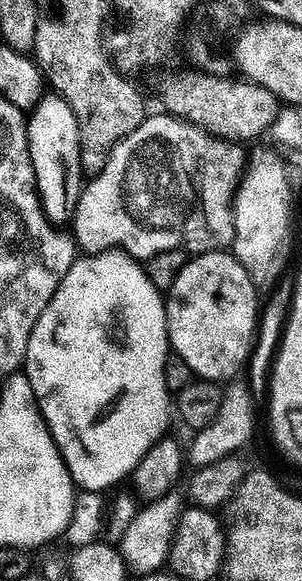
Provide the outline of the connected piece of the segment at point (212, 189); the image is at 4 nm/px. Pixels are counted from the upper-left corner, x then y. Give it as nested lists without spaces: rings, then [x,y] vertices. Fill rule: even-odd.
[[[153,115],[146,116],[146,119],[143,123],[139,123],[139,127],[135,127],[135,131],[131,131],[131,135],[127,135],[119,142],[114,149],[109,153],[109,158],[107,159],[107,163],[103,167],[103,171],[101,173],[92,174],[84,182],[83,188],[81,190],[81,194],[79,195],[79,199],[77,200],[77,205],[73,209],[73,216],[71,218],[71,226],[73,225],[73,229],[71,228],[71,236],[74,241],[77,243],[77,248],[80,250],[82,254],[92,255],[95,253],[106,253],[108,249],[123,249],[126,253],[132,255],[132,257],[136,257],[138,259],[148,259],[154,257],[156,253],[159,251],[167,251],[168,249],[180,249],[184,247],[190,254],[196,255],[199,253],[211,253],[214,251],[225,251],[230,248],[233,244],[233,200],[235,194],[238,190],[239,182],[241,181],[243,174],[247,169],[247,153],[245,157],[245,153],[240,144],[234,143],[232,141],[226,141],[223,138],[213,137],[205,129],[201,129],[197,125],[193,125],[191,122],[187,120],[181,120],[179,117],[172,115],[164,115],[165,117],[153,117]]]

